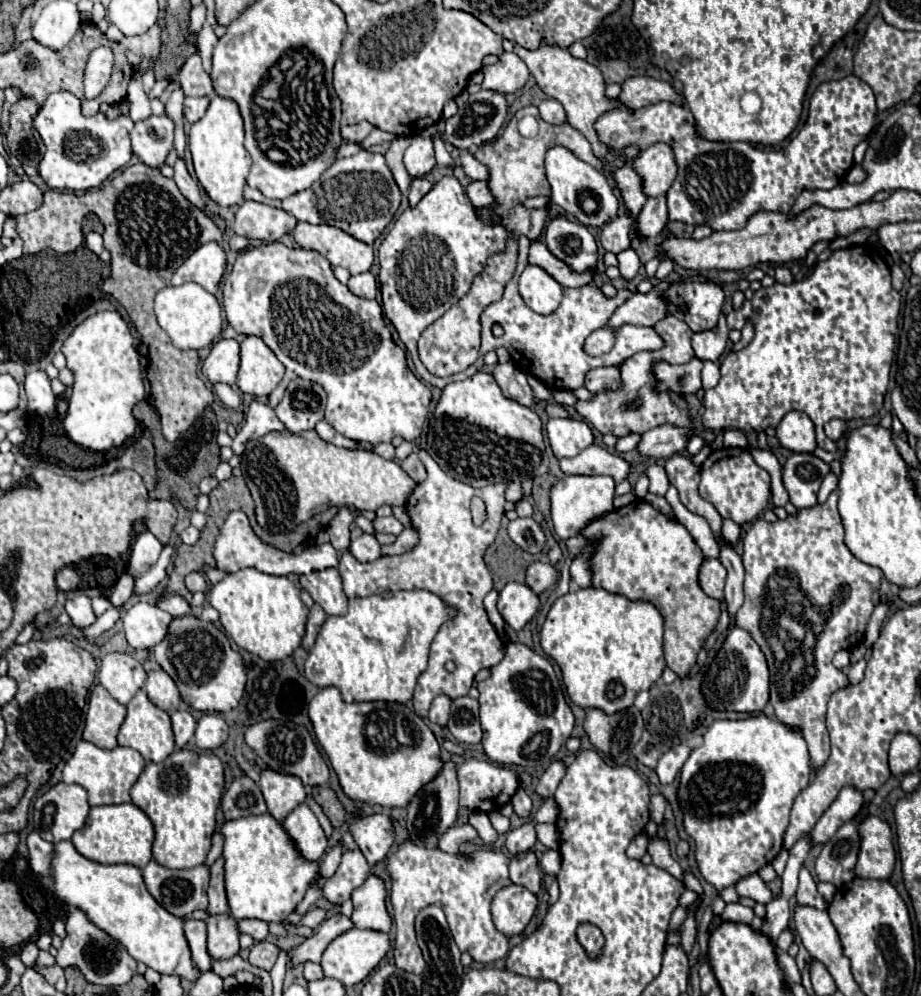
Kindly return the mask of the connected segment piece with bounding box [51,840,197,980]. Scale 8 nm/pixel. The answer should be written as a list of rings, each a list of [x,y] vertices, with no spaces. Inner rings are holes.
[[[71,840],[53,844],[51,860],[53,892],[69,906],[79,908],[85,916],[101,926],[111,938],[117,938],[137,960],[159,974],[177,974],[187,980],[197,978],[189,944],[183,934],[183,920],[161,908],[147,892],[141,870],[131,864],[99,864],[81,856]]]

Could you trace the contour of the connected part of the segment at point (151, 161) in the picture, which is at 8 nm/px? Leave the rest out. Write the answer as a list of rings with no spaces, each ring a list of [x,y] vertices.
[[[149,116],[137,122],[131,130],[131,144],[139,160],[151,168],[161,166],[173,148],[173,128],[173,120],[167,116]]]

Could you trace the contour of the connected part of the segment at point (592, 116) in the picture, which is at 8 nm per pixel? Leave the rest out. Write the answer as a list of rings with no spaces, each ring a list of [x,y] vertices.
[[[541,42],[541,46],[537,50],[525,50],[523,46],[515,46],[515,54],[525,60],[529,72],[537,80],[537,86],[547,96],[551,96],[563,104],[567,124],[573,126],[575,130],[579,130],[581,134],[585,134],[585,138],[591,142],[593,154],[603,160],[603,156],[607,154],[607,146],[603,142],[599,142],[593,124],[603,112],[607,112],[611,108],[623,108],[623,104],[619,104],[617,100],[605,98],[605,82],[603,82],[601,70],[597,70],[597,66],[589,64],[587,60],[573,58],[567,50],[561,50],[561,46],[549,46],[547,42]]]

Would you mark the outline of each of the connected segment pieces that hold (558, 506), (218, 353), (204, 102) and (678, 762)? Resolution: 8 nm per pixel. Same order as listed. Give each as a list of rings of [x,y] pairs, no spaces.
[[[565,476],[551,488],[551,516],[555,534],[563,540],[579,534],[591,520],[607,514],[615,496],[615,484],[609,476]]]
[[[221,338],[217,344],[213,344],[211,354],[203,362],[203,376],[217,384],[235,384],[239,370],[239,342],[237,340],[225,340]]]
[[[203,96],[203,98],[185,98],[185,104],[183,104],[185,120],[187,120],[189,124],[197,122],[199,118],[203,118],[207,106],[209,106],[209,98],[207,98],[207,96]]]
[[[681,744],[681,746],[675,746],[675,750],[669,750],[659,758],[659,766],[655,768],[655,772],[661,780],[661,784],[669,784],[675,780],[681,766],[689,758],[689,752],[691,752],[691,748],[687,744]]]

